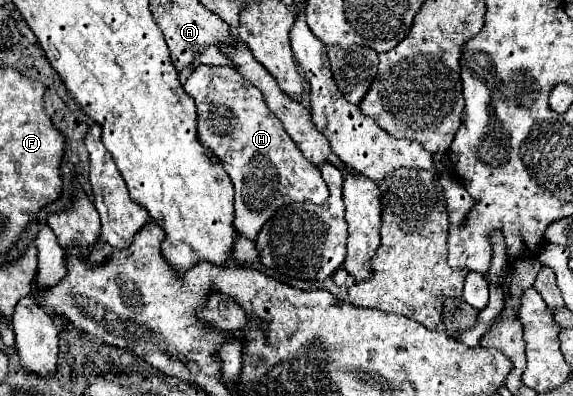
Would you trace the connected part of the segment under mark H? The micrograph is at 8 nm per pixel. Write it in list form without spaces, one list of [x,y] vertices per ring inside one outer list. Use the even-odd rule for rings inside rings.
[[[197,65],[183,89],[193,97],[197,107],[197,137],[201,145],[221,159],[221,165],[235,187],[233,227],[241,237],[255,241],[261,227],[285,203],[327,201],[329,191],[319,169],[303,157],[285,133],[281,121],[273,117],[263,101],[263,93],[245,81],[237,69]]]

